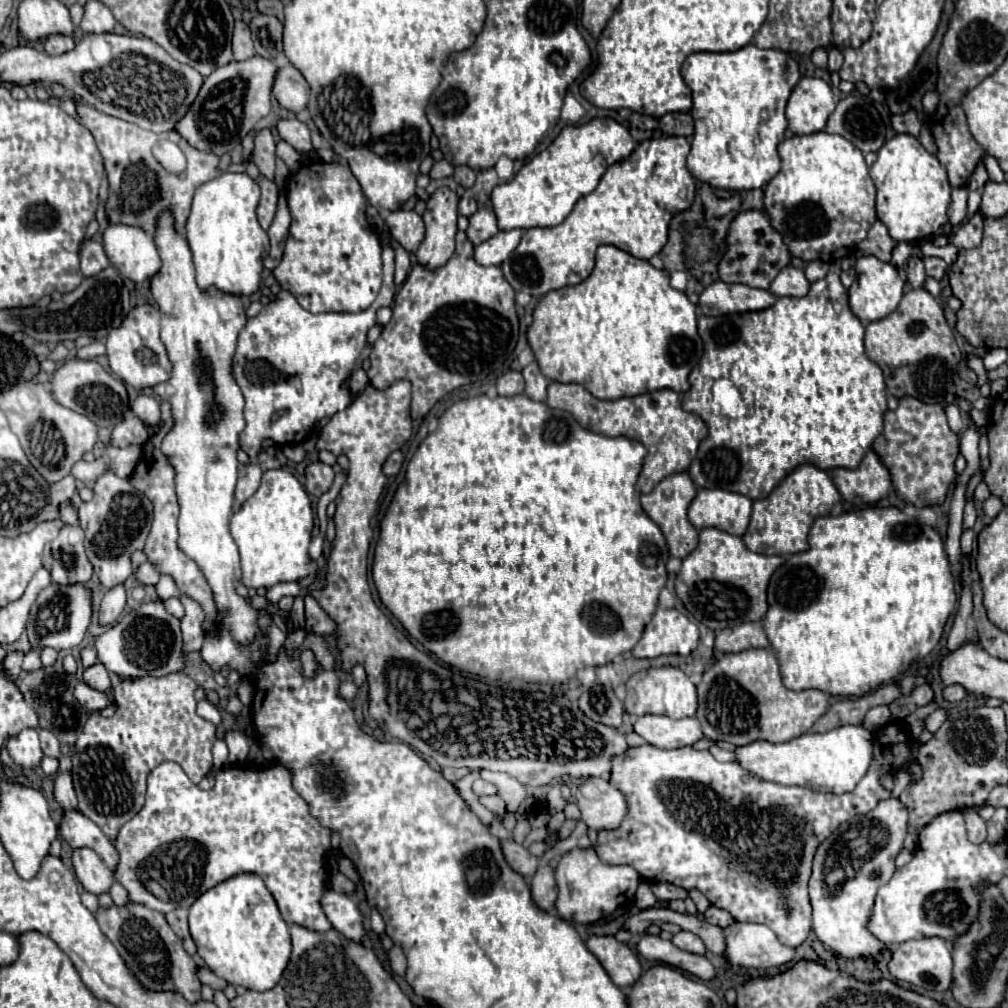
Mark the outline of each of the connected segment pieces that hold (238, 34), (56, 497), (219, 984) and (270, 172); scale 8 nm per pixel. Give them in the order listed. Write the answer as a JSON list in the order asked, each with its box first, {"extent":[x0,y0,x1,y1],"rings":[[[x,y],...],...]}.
[{"extent":[232,20,254,60],"rings":[[[244,20],[236,22],[234,36],[232,36],[232,50],[236,60],[248,60],[254,56],[254,42],[250,36],[250,26]]]},{"extent":[50,476,76,506],"rings":[[[68,476],[68,478],[52,484],[52,486],[50,486],[52,504],[54,504],[54,506],[64,504],[66,500],[70,500],[70,498],[74,496],[74,492],[76,492],[76,480],[74,480],[74,476]]]},{"extent":[198,968,228,990],"rings":[[[200,968],[200,970],[198,970],[198,978],[200,978],[202,984],[210,986],[212,990],[224,990],[224,988],[228,986],[228,982],[222,980],[222,978],[218,978],[210,968]]]},{"extent":[254,130,276,180],"rings":[[[260,130],[254,132],[256,146],[254,146],[254,164],[258,166],[260,174],[268,180],[274,180],[274,170],[276,170],[276,144],[272,140],[270,130]]]}]

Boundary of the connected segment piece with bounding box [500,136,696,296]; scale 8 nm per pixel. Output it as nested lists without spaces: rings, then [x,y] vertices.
[[[662,136],[640,142],[630,158],[626,158],[624,162],[616,162],[606,170],[596,190],[582,196],[562,224],[554,228],[530,228],[524,232],[520,246],[500,266],[510,286],[532,296],[544,296],[550,290],[578,284],[594,270],[596,248],[602,244],[612,244],[642,260],[650,260],[654,254],[658,254],[668,242],[668,226],[672,216],[688,210],[694,202],[696,182],[686,170],[688,152],[690,142],[684,136]]]

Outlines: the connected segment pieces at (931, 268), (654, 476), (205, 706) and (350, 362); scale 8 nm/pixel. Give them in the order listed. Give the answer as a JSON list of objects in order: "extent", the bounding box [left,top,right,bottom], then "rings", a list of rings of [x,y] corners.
[{"extent":[924,258,948,280],"rings":[[[924,258],[924,266],[926,266],[926,274],[936,280],[940,280],[948,268],[948,264],[942,258]]]},{"extent":[546,382,708,494],"rings":[[[550,382],[546,404],[552,408],[570,412],[580,422],[580,426],[596,434],[626,436],[632,440],[640,440],[648,448],[648,454],[644,458],[644,466],[636,484],[638,492],[642,494],[648,494],[668,474],[686,470],[696,456],[696,444],[700,444],[708,436],[708,426],[704,424],[704,420],[692,412],[686,412],[682,408],[680,396],[674,390],[658,390],[658,392],[648,392],[648,394],[608,402],[608,400],[594,398],[580,384]]]},{"extent":[198,700,222,724],"rings":[[[202,700],[202,702],[198,704],[198,716],[202,716],[204,720],[208,720],[208,722],[212,722],[212,724],[220,724],[220,722],[222,722],[220,712],[218,712],[216,706],[210,704],[208,700]]]},{"extent":[232,232,394,460],"rings":[[[380,232],[384,278],[376,300],[362,312],[328,312],[312,314],[304,310],[296,298],[282,290],[276,302],[248,320],[240,332],[236,354],[232,358],[232,376],[240,386],[246,406],[246,428],[240,434],[240,446],[256,460],[266,438],[276,444],[302,444],[314,424],[322,418],[344,410],[350,404],[350,392],[342,388],[342,380],[350,376],[360,352],[366,346],[366,334],[376,324],[378,306],[394,302],[394,248],[388,232]]]}]

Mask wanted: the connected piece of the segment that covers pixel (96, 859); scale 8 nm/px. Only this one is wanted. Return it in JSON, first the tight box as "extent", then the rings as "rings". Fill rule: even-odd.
{"extent":[72,848,114,896],"rings":[[[90,848],[74,850],[72,864],[74,864],[74,872],[86,892],[92,892],[96,896],[110,892],[110,886],[114,884],[114,874],[94,850],[90,850]]]}

